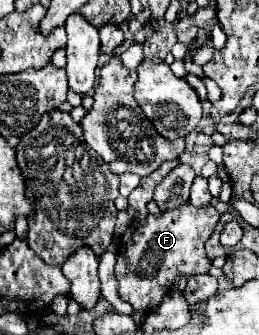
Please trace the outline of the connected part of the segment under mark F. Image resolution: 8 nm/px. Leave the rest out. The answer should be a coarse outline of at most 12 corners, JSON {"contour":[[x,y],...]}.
{"contour":[[191,202],[135,220],[121,300],[153,312],[179,274],[209,272],[219,212]]}

